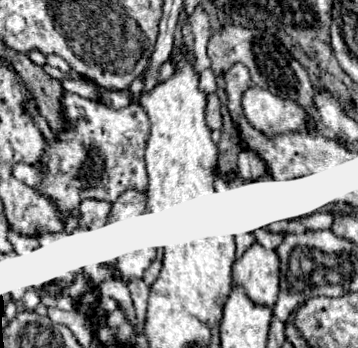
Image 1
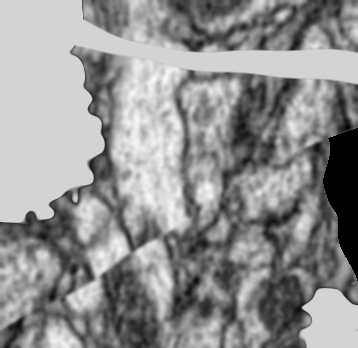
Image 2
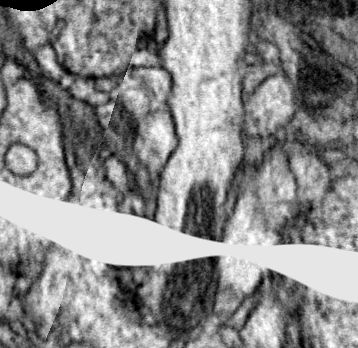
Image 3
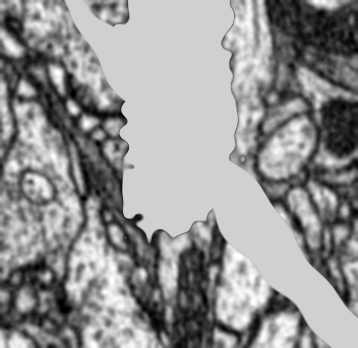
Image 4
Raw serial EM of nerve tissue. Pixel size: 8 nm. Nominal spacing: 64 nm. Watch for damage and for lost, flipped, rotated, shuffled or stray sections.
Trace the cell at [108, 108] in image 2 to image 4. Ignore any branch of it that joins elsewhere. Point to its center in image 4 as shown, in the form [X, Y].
[279, 115]

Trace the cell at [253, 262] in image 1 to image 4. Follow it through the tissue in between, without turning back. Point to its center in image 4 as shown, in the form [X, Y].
[299, 201]

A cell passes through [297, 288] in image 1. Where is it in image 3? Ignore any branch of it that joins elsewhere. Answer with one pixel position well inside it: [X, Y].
[311, 173]

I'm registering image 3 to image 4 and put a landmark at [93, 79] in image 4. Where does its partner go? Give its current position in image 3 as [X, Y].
[89, 52]

